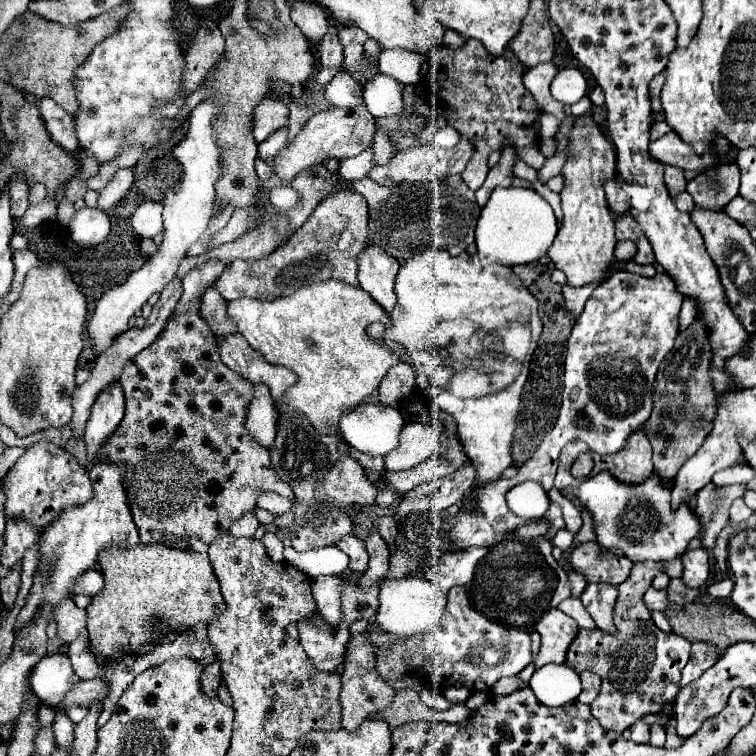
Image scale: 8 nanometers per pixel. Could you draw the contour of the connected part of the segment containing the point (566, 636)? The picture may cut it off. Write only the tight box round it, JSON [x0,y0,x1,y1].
[534,608,580,668]

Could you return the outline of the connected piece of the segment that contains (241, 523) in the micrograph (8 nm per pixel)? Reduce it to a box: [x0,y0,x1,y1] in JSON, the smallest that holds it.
[228,512,258,538]

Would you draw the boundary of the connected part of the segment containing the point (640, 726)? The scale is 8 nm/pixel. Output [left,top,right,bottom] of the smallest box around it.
[624,722,650,742]

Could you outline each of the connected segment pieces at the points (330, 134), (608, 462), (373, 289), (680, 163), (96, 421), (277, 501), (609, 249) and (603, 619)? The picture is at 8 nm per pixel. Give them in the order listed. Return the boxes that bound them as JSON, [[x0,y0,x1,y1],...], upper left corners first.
[[272,106,376,184],[592,428,652,484],[358,244,400,314],[650,132,716,172],[84,382,124,462],[258,492,292,514],[548,112,616,286],[580,584,618,634]]

